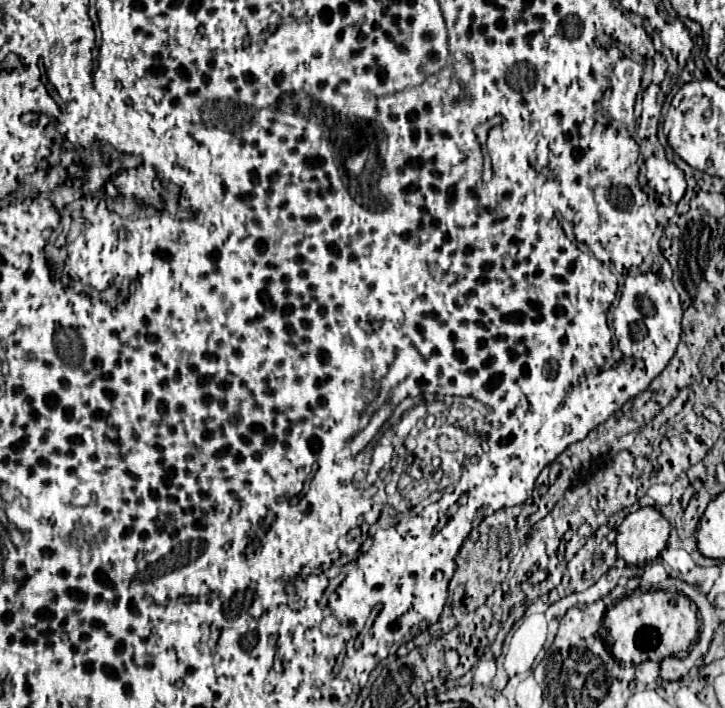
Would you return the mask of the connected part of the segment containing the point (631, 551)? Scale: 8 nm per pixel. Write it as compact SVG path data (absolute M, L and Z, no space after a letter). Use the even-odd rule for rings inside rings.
M639 508L617 528L617 554L635 566L653 562L665 550L669 532L671 526L657 508Z

